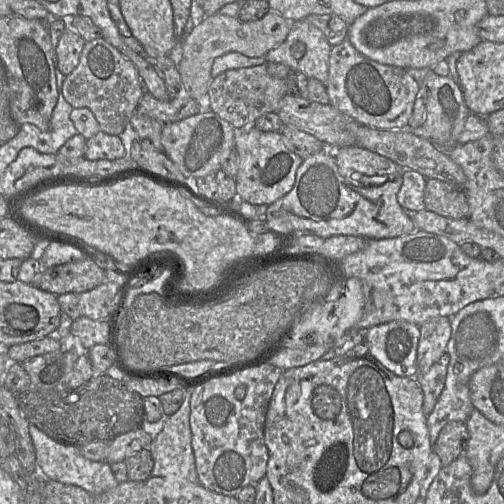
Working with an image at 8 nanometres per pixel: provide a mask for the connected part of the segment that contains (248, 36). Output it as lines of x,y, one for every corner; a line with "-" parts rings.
220,10
211,15
206,15
201,18
190,34
184,39
182,43
182,56
177,65
181,76
183,87
190,97
201,104
201,108
209,109
208,87
212,80
211,68
214,60
228,52
239,52
247,57
261,57
264,56
273,48
281,44
287,37
291,22
283,18
279,13
269,10
261,19
254,21
241,21
238,16
233,17
227,13
220,13

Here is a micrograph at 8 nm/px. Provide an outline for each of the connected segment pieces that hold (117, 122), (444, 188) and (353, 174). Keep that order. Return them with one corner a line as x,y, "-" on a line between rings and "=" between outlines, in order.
102,37
85,42
77,67
65,76
62,92
73,108
90,109
101,131
119,136
136,112
143,80
135,65
=
427,179
424,189
426,210
438,215
463,219
469,217
469,204
464,189
438,179
=
359,146
337,148
333,156
340,175
355,187
381,185
402,172
389,158

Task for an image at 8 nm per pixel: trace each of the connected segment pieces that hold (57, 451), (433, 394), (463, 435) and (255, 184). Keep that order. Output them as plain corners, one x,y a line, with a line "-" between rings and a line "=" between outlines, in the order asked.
29,424
29,433
35,449
37,469
41,476
81,487
92,496
110,491
119,484
114,478
110,464
86,459
80,452
81,447
60,444
32,424
=
445,352
426,373
417,374
415,377
423,391
423,412
427,416
433,411
444,389
449,360
450,357
448,353
=
451,421
441,429
434,444
434,453
440,458
443,467
464,455
468,440
466,422
=
254,126
238,128
235,129
234,140
239,156
236,193
244,201
254,205
270,205
291,191
303,159
286,146
280,131
264,132

